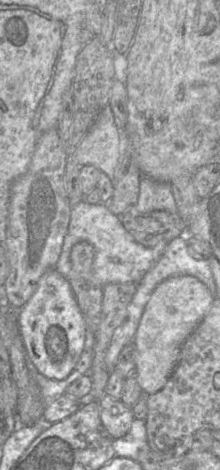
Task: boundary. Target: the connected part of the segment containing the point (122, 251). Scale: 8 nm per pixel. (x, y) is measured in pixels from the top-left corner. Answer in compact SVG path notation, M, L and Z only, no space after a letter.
M83 201L72 207L68 232L54 268L65 278L68 278L71 269L69 260L71 248L80 241L90 243L95 250L93 274L95 282L103 284L102 288L107 284L138 284L158 261L167 246L166 243L159 243L154 247L141 245L124 228L120 216L112 213L104 203L90 204Z

